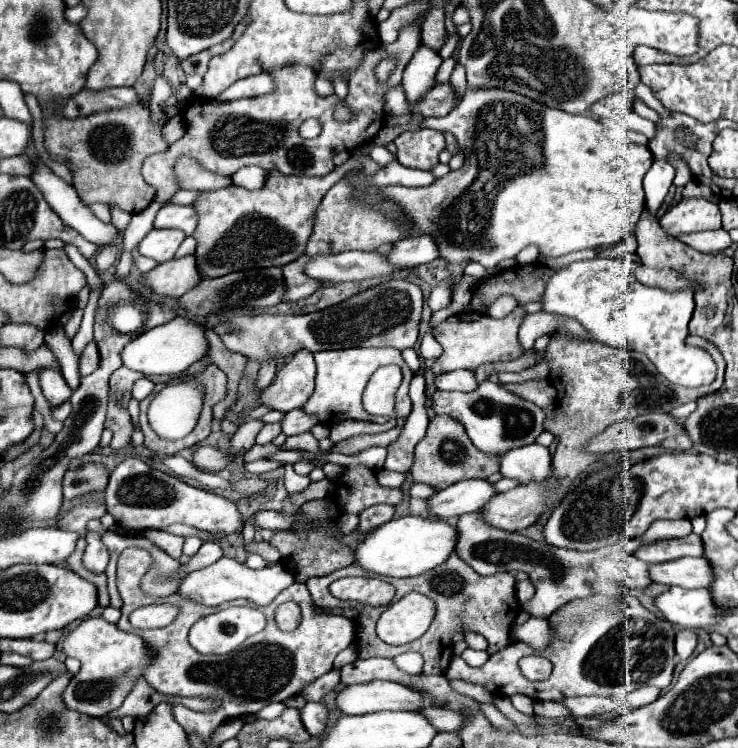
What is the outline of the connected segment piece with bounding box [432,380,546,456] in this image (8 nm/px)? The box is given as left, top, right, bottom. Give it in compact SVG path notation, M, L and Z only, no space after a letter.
M484 380L474 392L442 392L436 390L432 396L432 408L436 414L448 414L464 424L470 440L482 452L504 454L504 450L530 444L544 430L542 422L546 418L544 410L536 404L522 400L520 396L508 392L500 384Z

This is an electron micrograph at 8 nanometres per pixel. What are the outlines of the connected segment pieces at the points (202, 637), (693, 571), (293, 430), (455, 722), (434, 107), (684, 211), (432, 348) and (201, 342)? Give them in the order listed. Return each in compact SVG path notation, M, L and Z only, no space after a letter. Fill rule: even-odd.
M234 606L200 618L190 628L190 642L202 654L228 654L264 626L266 618L262 612L248 606Z
M678 558L676 562L650 566L650 574L654 582L682 588L708 588L714 582L714 572L706 558Z
M292 410L282 420L282 432L286 436L294 436L294 434L302 434L302 432L312 430L316 424L318 424L316 416L308 414L304 410Z
M438 706L422 710L422 714L432 722L432 726L436 726L442 732L458 732L466 722L464 714L454 712L454 710L446 710L446 708L438 708Z
M444 82L440 86L434 86L426 94L424 100L410 104L412 112L420 112L424 116L446 116L452 112L452 108L458 104L458 94L450 82Z
M684 198L660 216L660 226L670 238L676 238L678 234L718 230L722 228L722 222L716 202L704 198Z
M426 334L422 344L420 344L420 354L424 360L432 360L440 356L440 344L432 338L432 334Z
M176 316L168 324L162 324L158 328L146 330L138 338L134 338L126 348L124 348L124 366L142 372L144 376L178 376L186 372L194 362L200 362L202 358L208 356L208 340L204 336L204 326L186 320L182 316Z

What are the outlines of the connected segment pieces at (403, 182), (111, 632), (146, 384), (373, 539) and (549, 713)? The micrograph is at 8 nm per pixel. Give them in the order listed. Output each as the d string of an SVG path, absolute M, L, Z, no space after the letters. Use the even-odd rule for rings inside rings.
M392 162L388 166L384 166L376 176L372 176L372 184L374 186L428 186L432 184L436 178L426 172L426 170L414 170L414 168L406 168L398 162Z
M86 618L66 636L64 652L66 656L78 658L82 664L80 672L70 678L64 690L64 704L76 712L100 718L120 708L152 658L152 652L140 636L120 630L116 624L106 622L104 618Z
M140 378L140 380L134 384L134 388L132 388L132 396L134 396L134 398L146 398L146 396L152 392L152 388L154 388L154 382L152 382L152 380Z
M402 516L390 520L384 526L372 530L360 544L354 554L354 564L382 574L382 576L420 576L448 560L458 542L458 532L446 520L440 518L420 518L420 516Z
M536 700L533 704L533 710L537 717L561 718L569 716L569 711L557 701Z

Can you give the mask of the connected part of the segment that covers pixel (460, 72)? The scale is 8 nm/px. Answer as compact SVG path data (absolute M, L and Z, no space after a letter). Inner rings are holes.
M458 64L458 66L454 68L454 74L452 74L450 82L456 86L456 90L460 90L460 96L466 92L466 70L464 70L462 64Z

